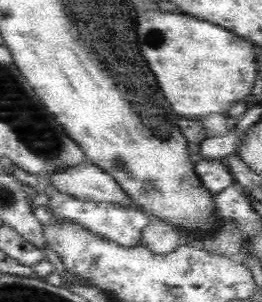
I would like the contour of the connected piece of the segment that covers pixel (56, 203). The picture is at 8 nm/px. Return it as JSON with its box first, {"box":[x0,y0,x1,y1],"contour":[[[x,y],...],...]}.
{"box":[44,187,152,246],"contour":[[[44,187],[46,194],[49,195],[49,206],[54,213],[58,216],[66,217],[74,222],[86,226],[88,230],[102,236],[106,239],[110,239],[114,242],[118,242],[120,245],[132,246],[141,242],[142,231],[151,223],[152,219],[146,216],[142,211],[132,208],[130,206],[124,206],[120,204],[114,204],[108,201],[86,201],[78,200],[74,197],[64,195],[52,188]]]}

